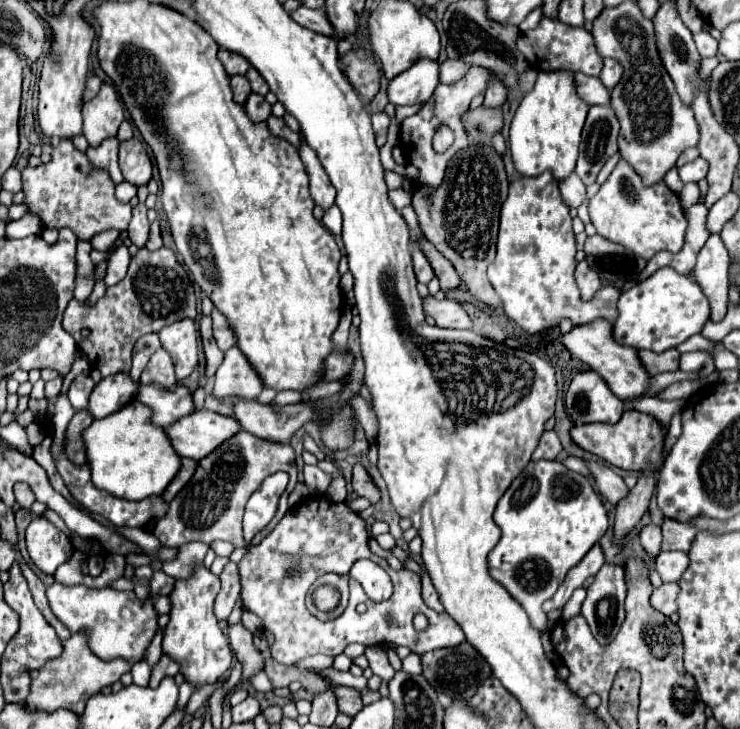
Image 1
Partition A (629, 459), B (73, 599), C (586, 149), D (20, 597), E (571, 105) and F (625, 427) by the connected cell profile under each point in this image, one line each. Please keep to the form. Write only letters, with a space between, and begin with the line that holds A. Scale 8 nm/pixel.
A F
B
C
D
E

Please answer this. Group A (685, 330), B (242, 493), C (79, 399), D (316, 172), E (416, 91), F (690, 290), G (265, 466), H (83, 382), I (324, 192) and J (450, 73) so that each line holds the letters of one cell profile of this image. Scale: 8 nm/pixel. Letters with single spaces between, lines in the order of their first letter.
A F
B G
C H
D I
E
J

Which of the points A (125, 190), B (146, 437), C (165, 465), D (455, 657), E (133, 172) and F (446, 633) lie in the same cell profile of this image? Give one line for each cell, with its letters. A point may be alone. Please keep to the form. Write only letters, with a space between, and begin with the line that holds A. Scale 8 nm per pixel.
A
B C
D
E
F

